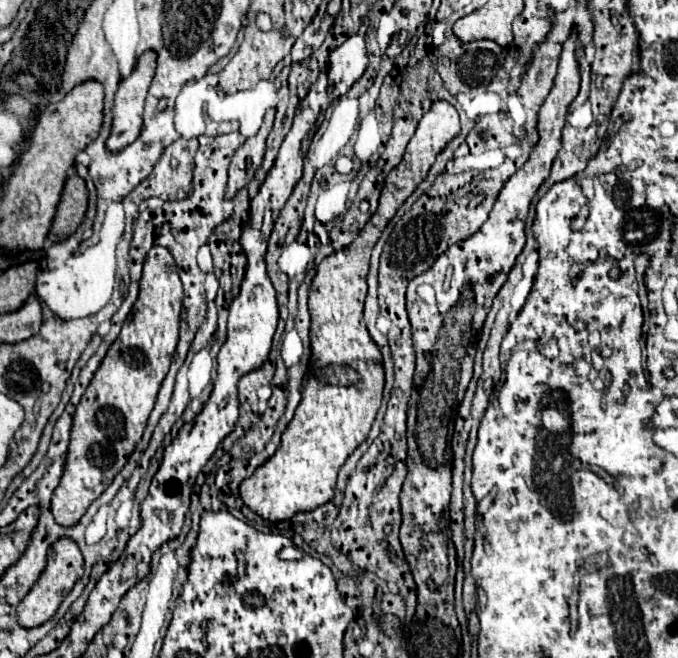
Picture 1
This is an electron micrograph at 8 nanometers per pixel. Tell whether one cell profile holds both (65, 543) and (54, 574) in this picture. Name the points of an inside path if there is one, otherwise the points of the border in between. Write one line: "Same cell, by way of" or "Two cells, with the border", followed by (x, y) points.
Same cell, by way of (58, 559)

